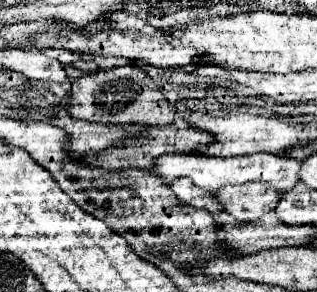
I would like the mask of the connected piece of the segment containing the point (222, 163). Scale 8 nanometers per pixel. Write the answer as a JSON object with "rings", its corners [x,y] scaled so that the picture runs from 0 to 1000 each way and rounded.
{"rings":[[[524,527],[492,541],[479,596],[505,603],[517,630],[549,623],[549,610],[606,610],[606,623],[656,658],[694,651],[719,630],[770,630],[770,623],[826,623],[833,637],[871,644],[883,658],[921,651],[946,616],[946,548],[927,541],[883,541],[864,527],[776,527],[751,541],[669,541],[669,534],[618,534],[618,527]]]}

